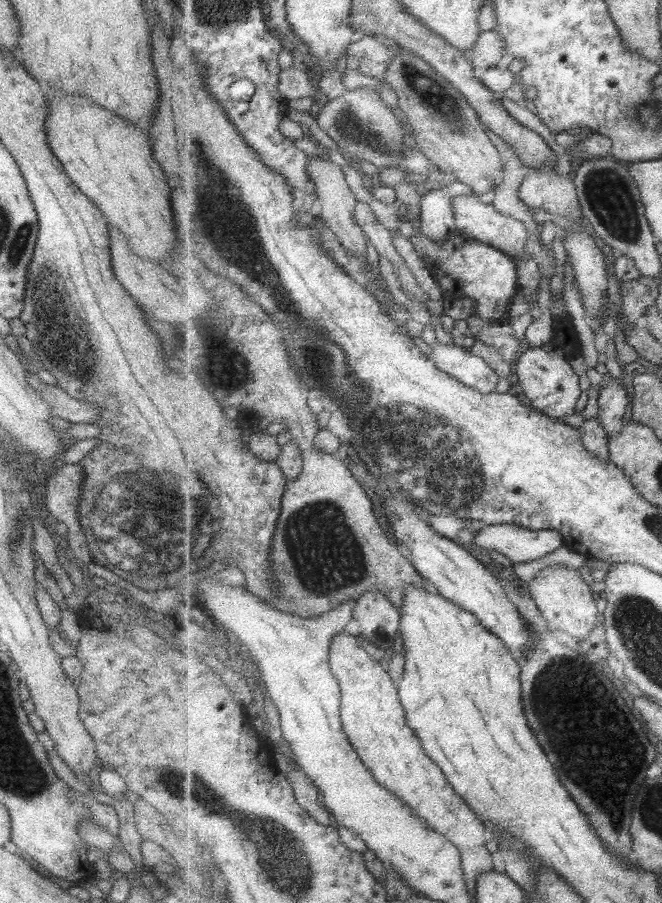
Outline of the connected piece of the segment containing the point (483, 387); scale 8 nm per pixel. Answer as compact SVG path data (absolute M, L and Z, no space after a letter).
M435 342L425 347L425 350L431 362L435 362L439 370L458 378L463 384L483 394L495 392L499 376L483 358L471 354L467 348Z

